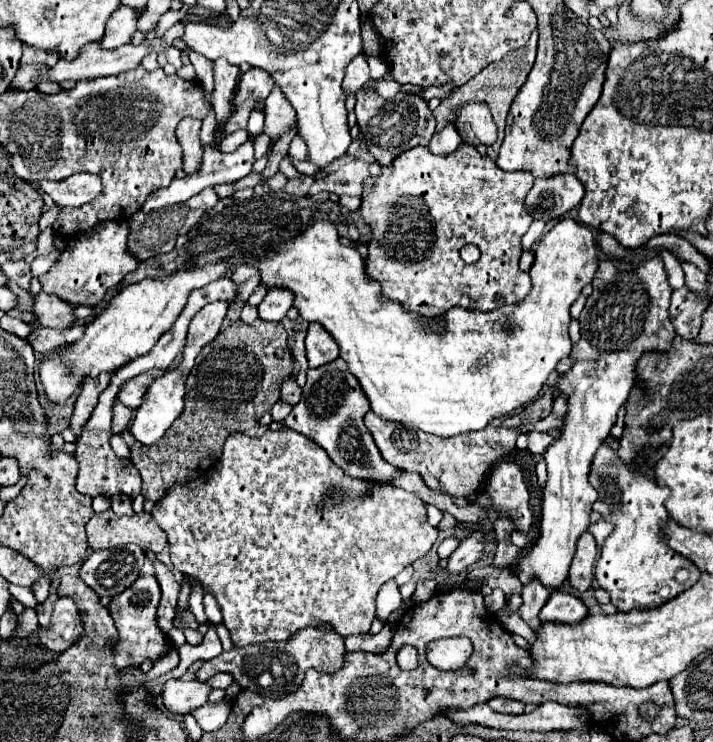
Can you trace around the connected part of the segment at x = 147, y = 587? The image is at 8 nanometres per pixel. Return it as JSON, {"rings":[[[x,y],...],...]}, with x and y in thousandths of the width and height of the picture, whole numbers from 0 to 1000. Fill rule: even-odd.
{"rings":[[[199,775],[177,796],[171,796],[154,810],[151,823],[165,850],[165,864],[157,869],[157,875],[160,875],[163,891],[174,894],[174,896],[163,896],[165,902],[177,902],[180,896],[196,899],[202,888],[210,888],[213,894],[219,894],[241,875],[241,864],[219,840],[219,821],[224,813],[224,802],[227,799],[224,799],[222,780],[216,775]]]}

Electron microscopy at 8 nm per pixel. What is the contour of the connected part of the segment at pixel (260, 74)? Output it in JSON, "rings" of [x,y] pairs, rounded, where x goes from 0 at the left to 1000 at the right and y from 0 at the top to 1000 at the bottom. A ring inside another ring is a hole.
{"rings":[[[351,93],[339,98],[334,123],[328,128],[328,152],[317,163],[317,171],[311,171],[311,179],[328,179],[331,174],[342,174],[348,168],[351,152],[362,144],[362,139],[373,136],[373,131],[381,125],[384,109],[373,96]]]}

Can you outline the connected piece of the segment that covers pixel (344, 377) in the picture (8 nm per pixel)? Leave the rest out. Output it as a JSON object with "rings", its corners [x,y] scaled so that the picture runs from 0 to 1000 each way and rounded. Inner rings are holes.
{"rings":[[[474,481],[460,492],[432,497],[432,513],[426,527],[429,530],[424,530],[421,543],[412,546],[410,557],[398,567],[379,570],[381,581],[390,581],[398,575],[435,589],[452,605],[457,605],[466,621],[477,627],[491,643],[544,651],[547,643],[555,643],[564,637],[550,627],[541,627],[541,621],[536,621],[530,602],[511,573],[511,559],[519,554],[519,540],[513,538],[513,530],[508,530],[502,511],[494,508],[494,503],[488,500],[488,492],[482,484]]]}

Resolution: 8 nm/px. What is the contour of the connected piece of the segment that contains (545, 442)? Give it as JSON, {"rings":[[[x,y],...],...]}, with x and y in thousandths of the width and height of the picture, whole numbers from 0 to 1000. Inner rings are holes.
{"rings":[[[743,581],[743,584],[741,584],[741,608],[743,608],[746,613],[763,611],[766,602],[769,602],[774,594],[777,594],[777,586],[769,584],[769,581],[763,581],[763,584],[757,584],[757,581]]]}

